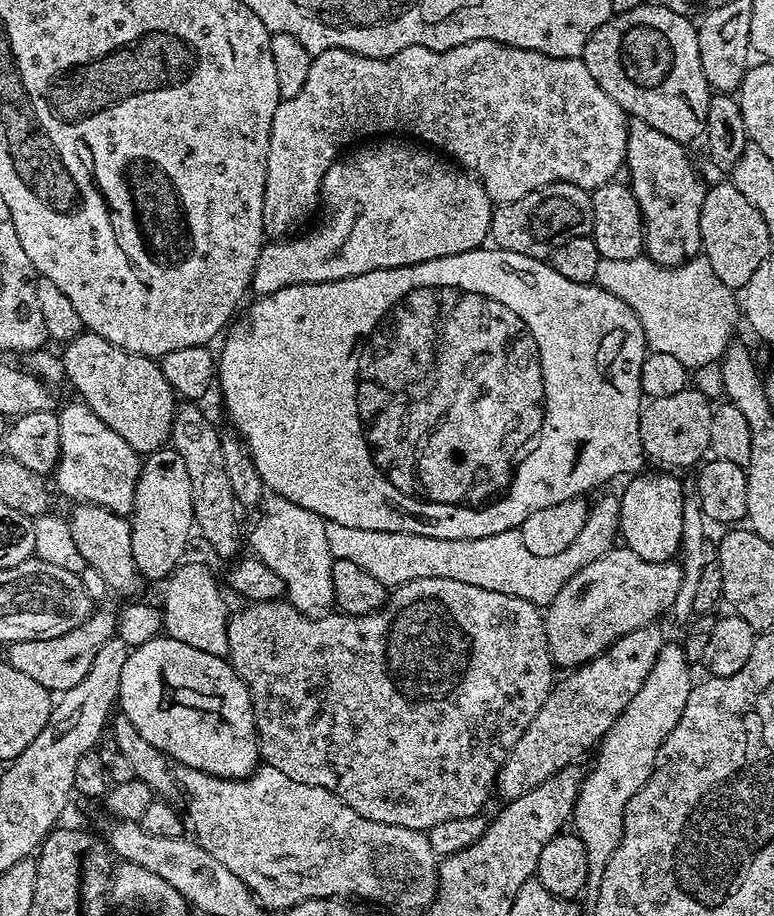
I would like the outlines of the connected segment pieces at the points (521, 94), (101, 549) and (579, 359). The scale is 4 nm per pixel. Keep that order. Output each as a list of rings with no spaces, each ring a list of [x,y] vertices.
[[[493,40],[466,42],[462,46],[454,46],[445,52],[430,50],[426,46],[406,46],[406,50],[400,50],[398,54],[387,56],[384,60],[354,54],[345,48],[331,48],[313,55],[310,74],[306,76],[306,86],[302,86],[302,90],[294,98],[281,100],[278,110],[274,110],[274,118],[270,126],[270,150],[266,154],[266,186],[264,187],[264,205],[262,206],[264,234],[269,241],[279,242],[291,237],[297,230],[303,229],[309,223],[309,221],[307,222],[308,215],[315,208],[317,211],[320,204],[320,187],[324,181],[326,170],[330,170],[330,166],[335,160],[340,159],[345,150],[351,149],[357,142],[379,137],[376,136],[379,132],[396,132],[392,134],[411,138],[421,145],[439,150],[445,157],[455,161],[463,171],[475,176],[486,190],[488,197],[492,199],[493,205],[499,206],[514,202],[518,198],[554,182],[570,182],[579,188],[591,190],[615,181],[617,179],[616,171],[619,168],[621,171],[625,167],[624,155],[626,154],[629,123],[629,117],[622,110],[622,106],[618,106],[618,102],[614,102],[614,98],[610,98],[610,94],[606,94],[606,90],[602,90],[602,86],[598,86],[598,82],[594,82],[594,77],[590,75],[590,70],[586,70],[583,59],[575,56],[554,58],[534,50],[499,44]]]
[[[80,502],[73,508],[76,509],[73,510],[72,516],[67,517],[67,521],[70,534],[74,536],[74,546],[78,546],[78,554],[82,554],[85,565],[98,570],[98,574],[102,574],[113,593],[134,591],[138,573],[130,546],[131,523],[125,517],[97,504]]]
[[[481,246],[471,248],[468,252],[443,256],[427,260],[421,264],[407,264],[404,268],[387,268],[386,270],[370,270],[366,274],[358,274],[354,278],[342,278],[330,282],[317,284],[291,284],[282,290],[272,292],[268,296],[253,299],[253,304],[248,308],[248,316],[241,315],[227,329],[223,337],[224,349],[218,352],[218,392],[224,399],[224,408],[232,419],[232,424],[237,428],[240,440],[248,448],[249,456],[257,467],[261,481],[269,493],[286,498],[298,506],[306,506],[314,514],[318,514],[327,523],[338,526],[358,526],[358,530],[378,530],[379,532],[405,532],[406,534],[422,534],[426,538],[446,538],[447,540],[469,540],[470,538],[486,538],[490,534],[502,534],[519,529],[530,514],[538,510],[546,510],[546,506],[558,506],[567,500],[583,497],[584,492],[592,492],[595,488],[603,486],[607,480],[620,476],[623,472],[636,474],[646,464],[642,438],[640,437],[640,409],[642,407],[642,393],[640,379],[642,378],[642,362],[650,349],[642,324],[638,316],[622,298],[614,298],[606,290],[595,284],[570,282],[570,278],[562,278],[558,270],[552,268],[551,263],[544,260],[535,260],[526,254],[507,252],[505,248],[495,246]]]

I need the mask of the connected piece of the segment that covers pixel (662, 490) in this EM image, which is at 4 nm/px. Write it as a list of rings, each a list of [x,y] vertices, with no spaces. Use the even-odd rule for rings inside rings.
[[[660,470],[657,476],[636,474],[625,486],[620,497],[620,535],[623,547],[634,550],[646,562],[666,562],[680,551],[682,542],[682,506],[686,489],[680,485],[679,475]]]

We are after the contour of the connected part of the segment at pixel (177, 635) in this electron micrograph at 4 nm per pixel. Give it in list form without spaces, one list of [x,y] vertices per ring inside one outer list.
[[[181,563],[163,581],[163,635],[178,642],[186,642],[186,646],[194,646],[194,650],[202,650],[205,654],[227,657],[230,607],[224,601],[211,570],[204,564],[188,563]]]

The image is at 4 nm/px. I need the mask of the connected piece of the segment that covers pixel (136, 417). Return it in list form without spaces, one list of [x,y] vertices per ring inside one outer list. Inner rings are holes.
[[[87,330],[67,341],[63,345],[62,359],[64,361],[64,374],[67,383],[72,383],[72,388],[77,392],[79,399],[102,418],[118,434],[118,438],[126,438],[130,446],[138,453],[147,454],[156,452],[169,443],[172,434],[174,414],[178,407],[178,397],[172,391],[170,382],[162,374],[159,363],[153,357],[139,356],[137,352],[128,352],[124,348],[116,348],[106,338],[102,338],[97,332]]]

